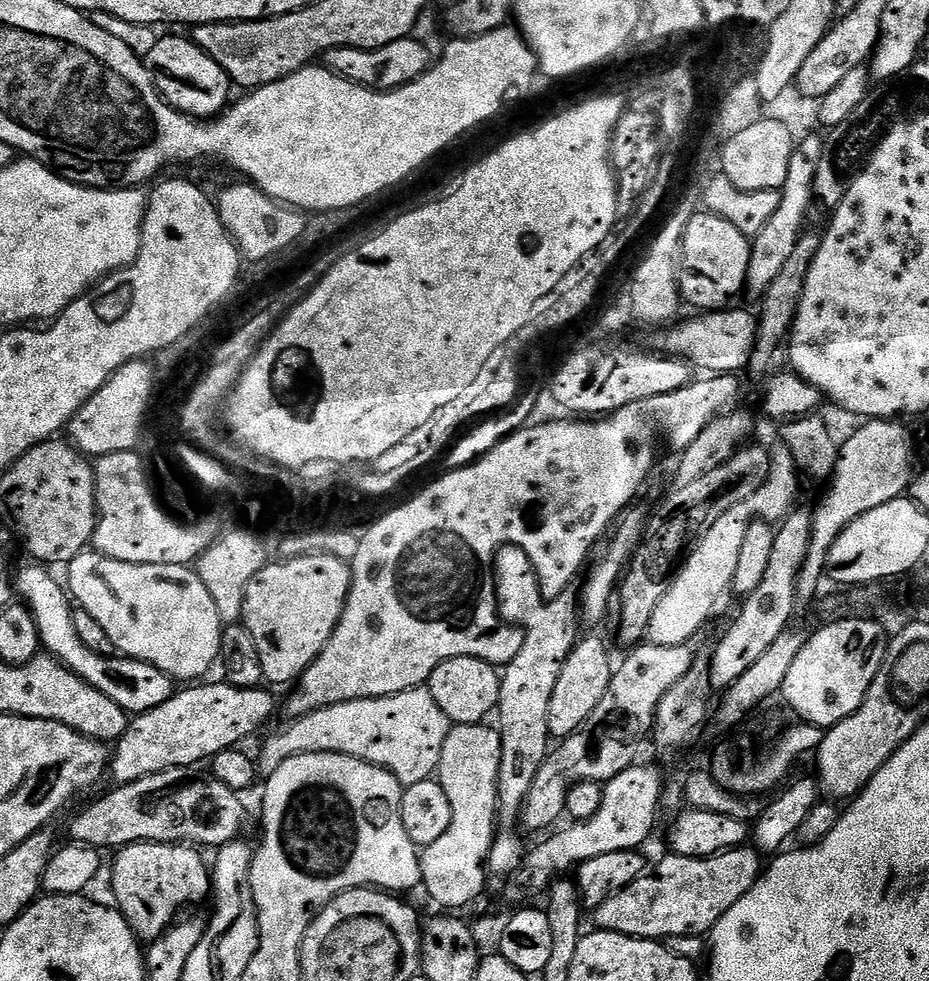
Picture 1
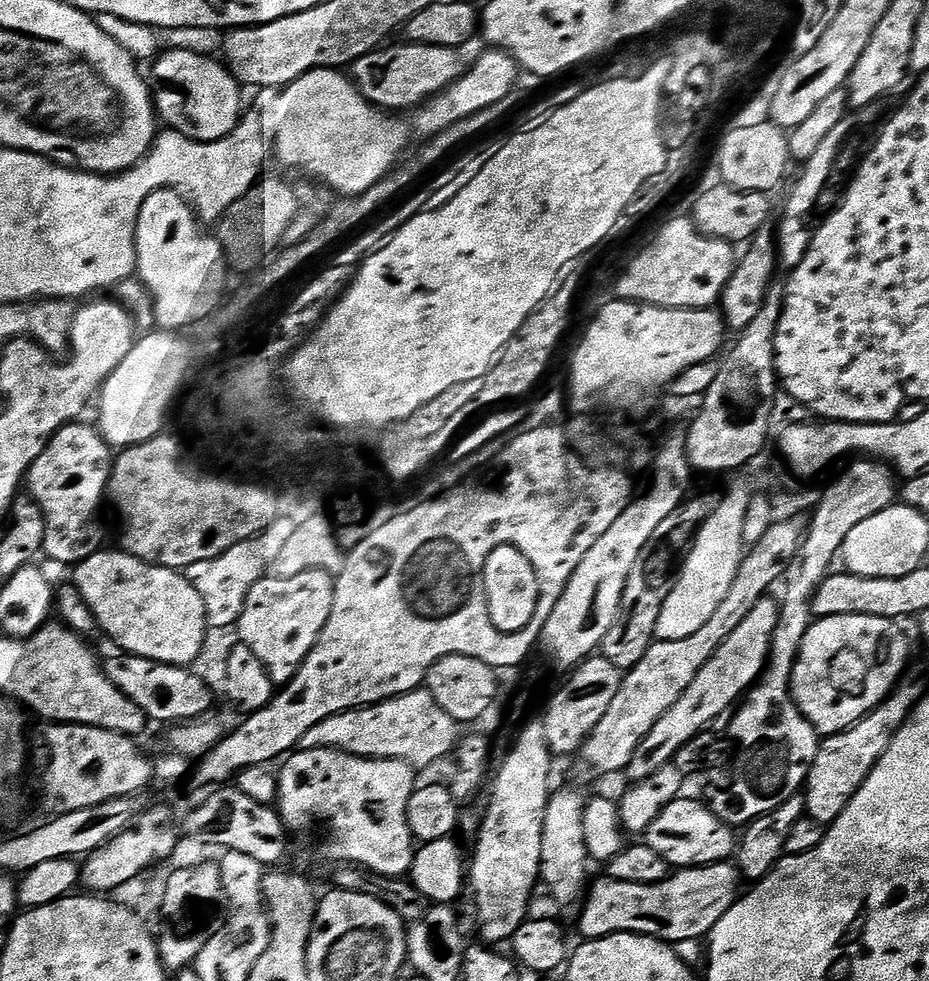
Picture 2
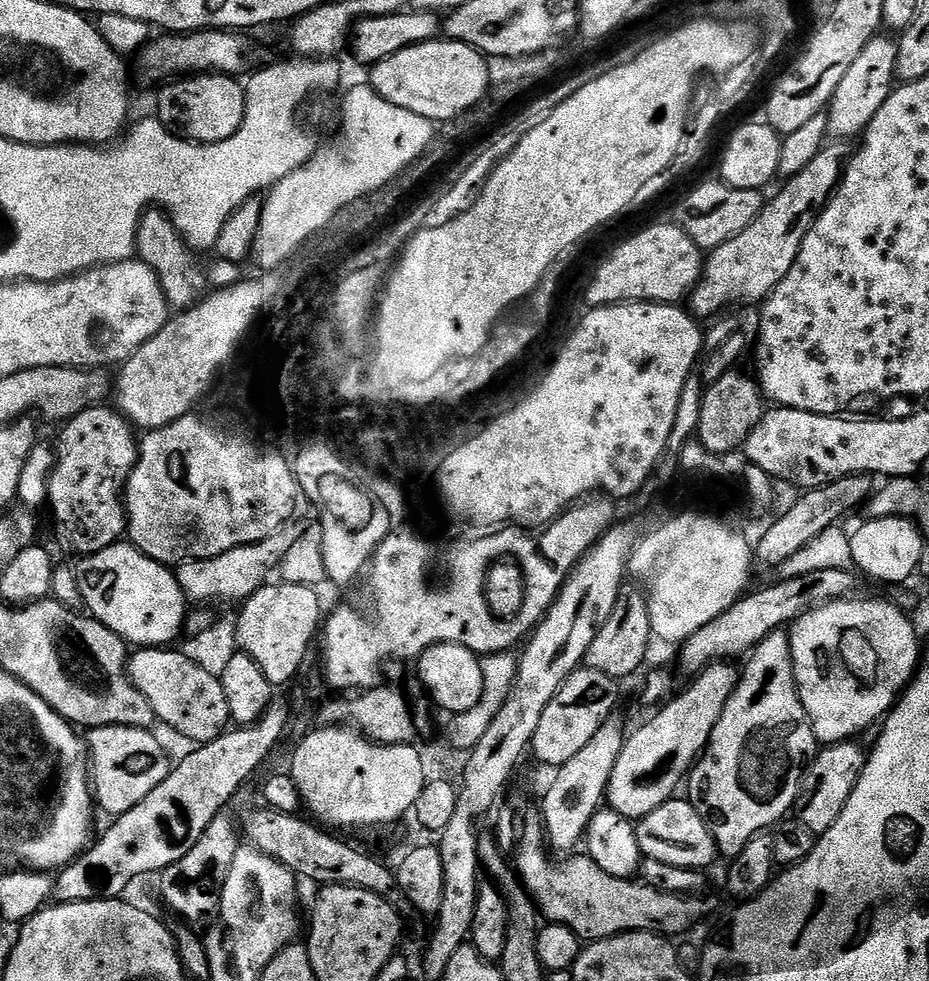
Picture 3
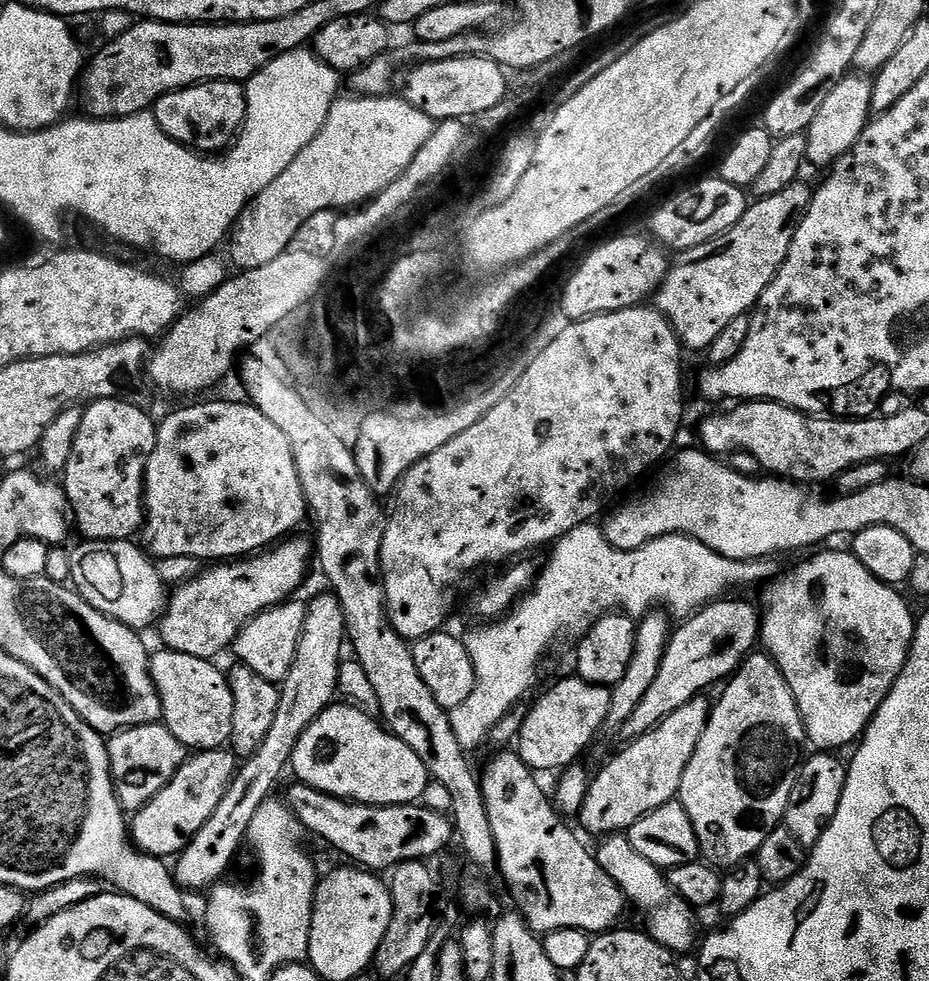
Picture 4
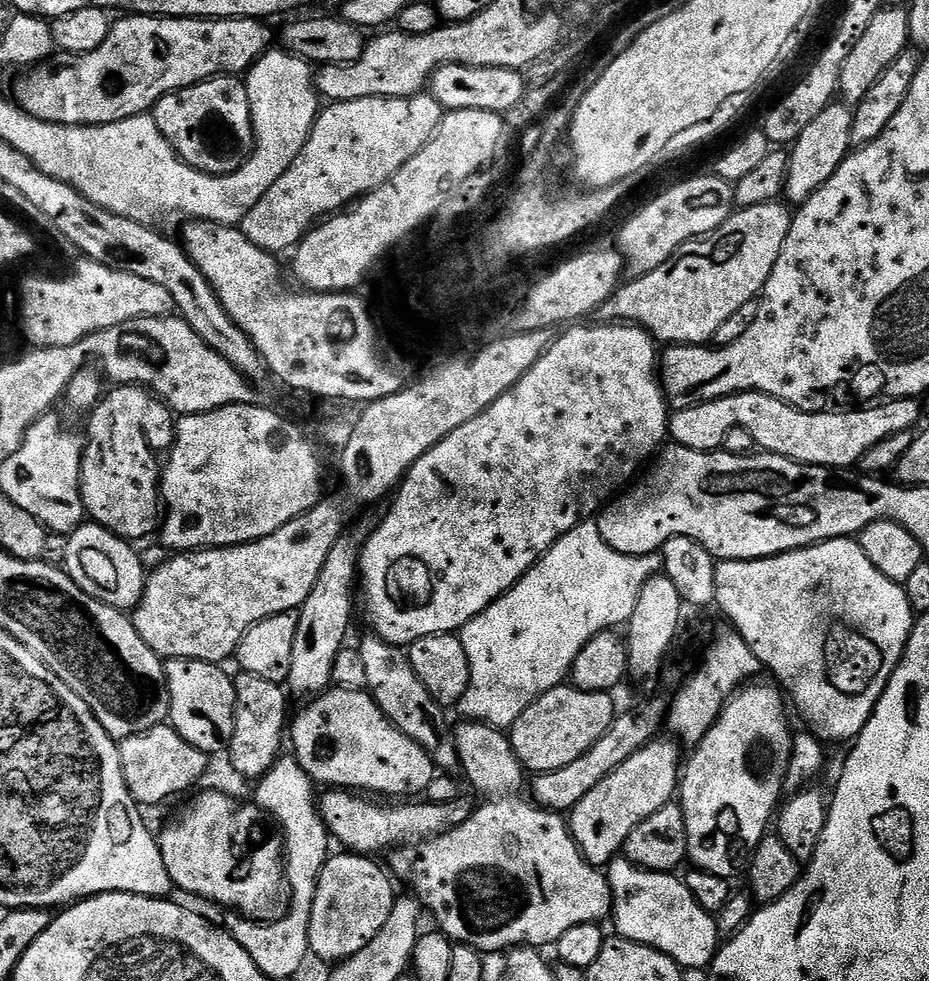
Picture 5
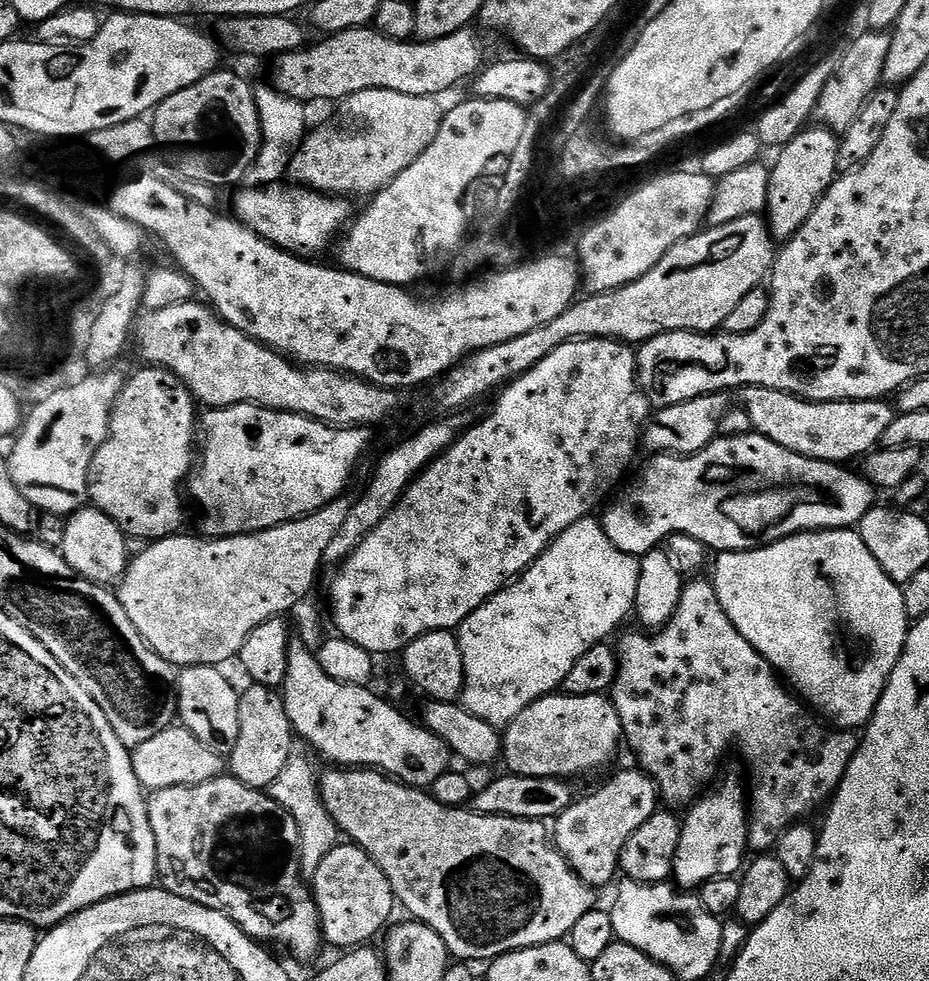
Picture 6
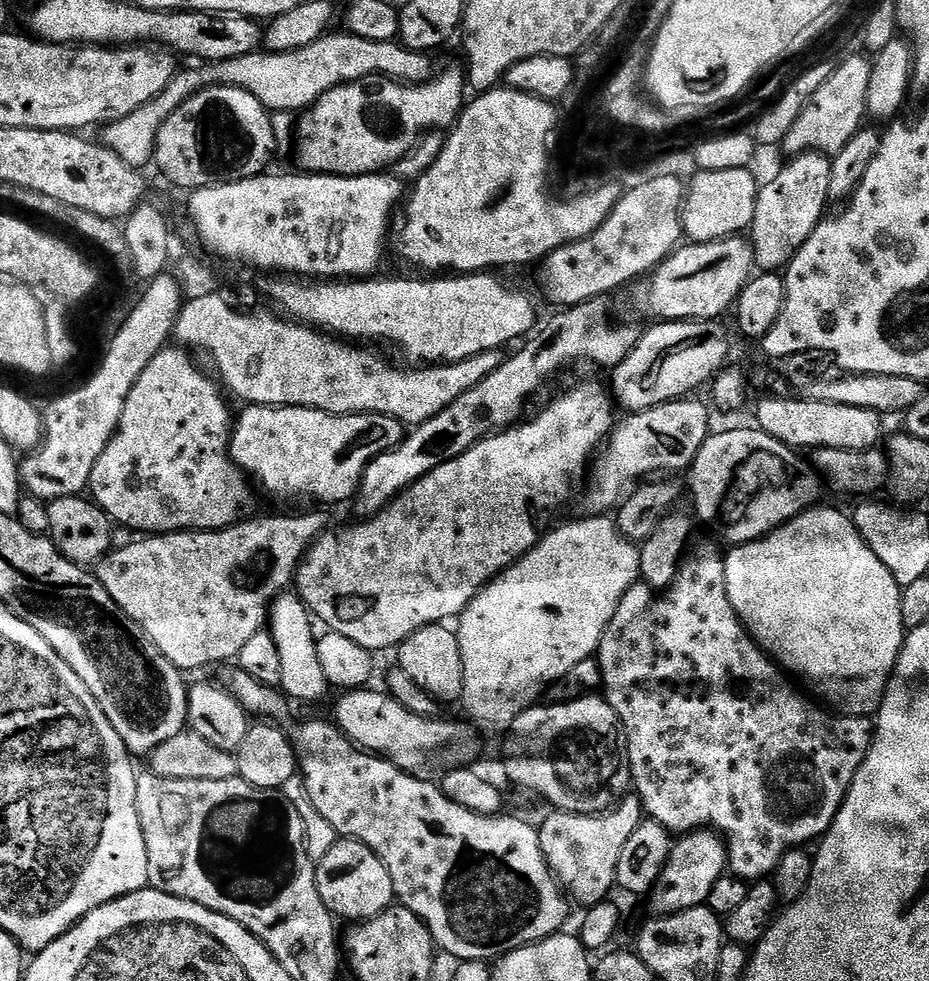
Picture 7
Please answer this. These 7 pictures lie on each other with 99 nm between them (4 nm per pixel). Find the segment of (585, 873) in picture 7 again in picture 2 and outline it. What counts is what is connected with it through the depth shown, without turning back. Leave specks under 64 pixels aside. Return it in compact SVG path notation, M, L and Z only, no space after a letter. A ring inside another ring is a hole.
M769 594L760 599L758 606L746 614L746 622L742 622L742 626L738 626L738 630L734 630L734 634L730 634L722 646L718 646L714 658L710 658L710 662L698 670L694 682L686 686L682 698L678 698L678 702L674 702L674 706L662 714L654 730L646 734L628 763L626 776L629 776L629 781L648 780L658 770L662 770L662 766L671 763L682 746L703 733L708 728L707 724L714 723L760 679L768 660L774 628L778 626L780 618L780 600L774 597Z

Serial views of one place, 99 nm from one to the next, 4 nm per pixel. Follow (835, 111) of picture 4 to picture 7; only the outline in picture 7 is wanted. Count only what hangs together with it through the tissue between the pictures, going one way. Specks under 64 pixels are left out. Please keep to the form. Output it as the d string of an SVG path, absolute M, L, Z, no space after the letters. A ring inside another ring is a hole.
M804 152L791 157L787 163L773 180L760 184L756 199L750 239L760 272L780 272L787 268L829 211L831 159L822 152Z

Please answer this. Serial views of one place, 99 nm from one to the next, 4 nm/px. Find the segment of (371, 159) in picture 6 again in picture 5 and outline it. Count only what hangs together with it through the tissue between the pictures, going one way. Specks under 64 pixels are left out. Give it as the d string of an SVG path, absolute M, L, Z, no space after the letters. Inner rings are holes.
M421 94L419 96L404 97L402 99L378 99L378 98L366 98L358 99L354 102L344 103L329 103L316 117L315 126L312 127L311 134L307 138L307 142L299 151L298 157L294 158L294 162L287 168L282 178L278 178L277 182L274 182L274 186L270 186L266 194L259 199L258 205L252 207L243 218L243 222L240 225L241 231L246 234L250 239L250 242L258 246L264 252L270 252L273 254L281 254L280 252L288 249L293 249L296 244L303 239L303 236L309 231L312 223L315 223L315 218L319 218L331 215L344 207L347 207L348 202L353 203L359 198L362 198L376 189L378 186L385 184L390 177L394 175L402 166L406 164L422 148L425 147L432 140L432 136L436 133L438 126L441 124L441 118L443 116L444 109L439 102L434 99L430 94Z

